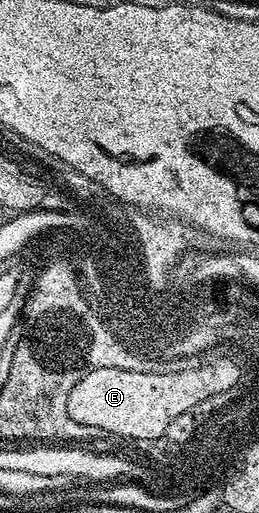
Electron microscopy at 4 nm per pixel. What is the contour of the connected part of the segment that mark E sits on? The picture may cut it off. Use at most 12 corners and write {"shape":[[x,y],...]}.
{"shape":[[228,357],[154,374],[87,370],[69,415],[153,443],[235,390]]}

